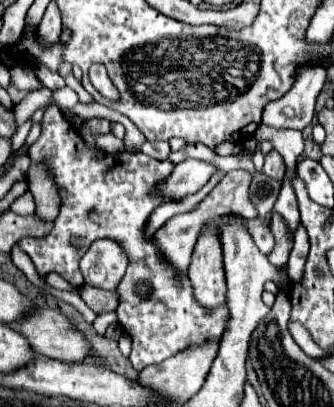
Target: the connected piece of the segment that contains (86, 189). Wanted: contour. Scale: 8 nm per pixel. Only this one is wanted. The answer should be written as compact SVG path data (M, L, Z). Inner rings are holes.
M49 107L45 111L41 121L41 137L29 147L29 159L33 165L45 165L51 173L59 189L61 209L53 221L51 233L45 237L21 239L21 249L33 259L41 277L55 271L73 287L83 285L79 259L95 239L107 237L125 249L129 269L123 277L123 285L117 287L117 317L121 329L133 341L129 361L137 371L147 365L157 365L185 351L187 347L205 345L207 341L217 341L221 337L229 317L227 307L201 307L193 297L189 279L179 279L169 263L165 263L165 259L159 255L153 241L145 239L141 233L151 211L163 203L163 199L151 195L151 187L169 177L175 167L171 161L159 161L145 153L123 151L109 155L109 163L105 163L105 157L97 157L93 151L89 151L89 147L85 147L79 133L73 131L73 125L57 107ZM141 281L151 287L149 297L141 297L135 291L135 285Z

